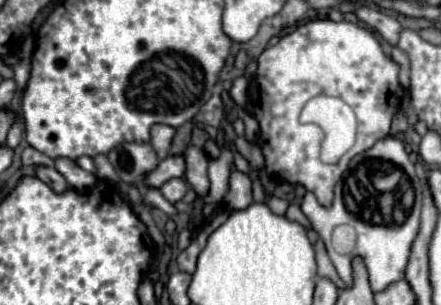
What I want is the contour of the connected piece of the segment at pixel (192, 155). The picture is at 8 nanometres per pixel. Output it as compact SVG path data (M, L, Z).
M189 146L185 152L185 160L187 160L185 180L197 192L197 196L205 196L209 192L209 178L207 178L209 158L207 158L207 154L195 146Z

